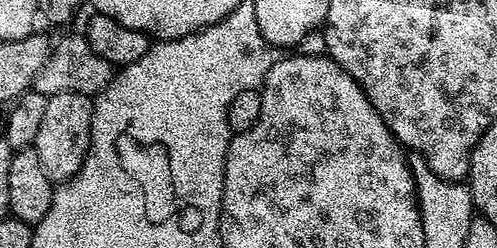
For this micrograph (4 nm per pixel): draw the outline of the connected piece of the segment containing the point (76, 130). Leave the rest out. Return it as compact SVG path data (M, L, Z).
M52 93L48 96L48 108L44 110L44 120L32 148L40 155L44 171L55 183L65 183L80 171L90 149L90 124L94 106L91 98L84 93Z

